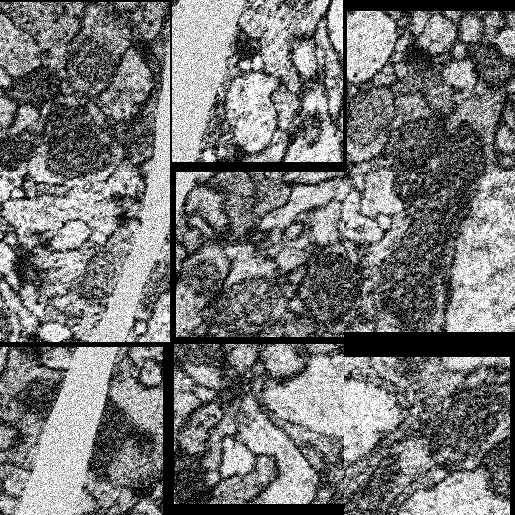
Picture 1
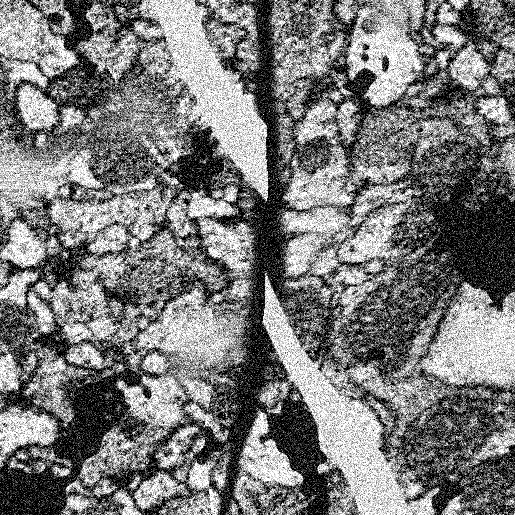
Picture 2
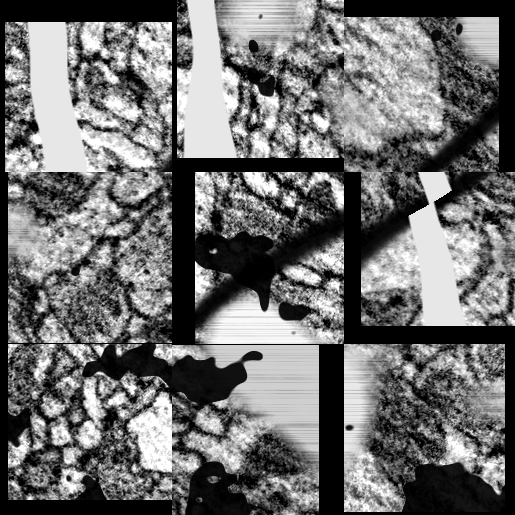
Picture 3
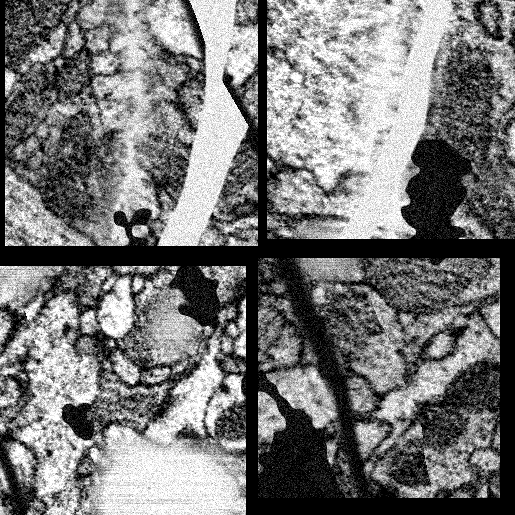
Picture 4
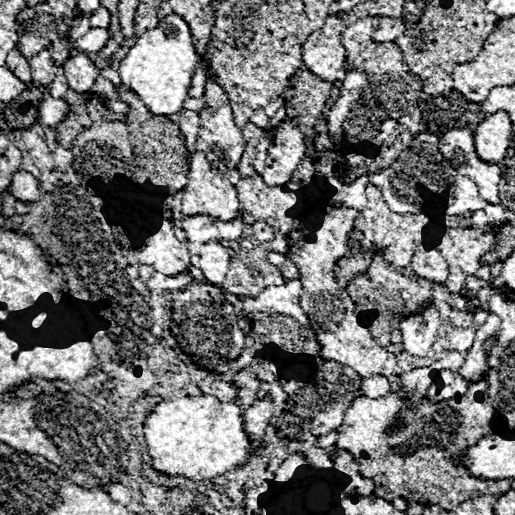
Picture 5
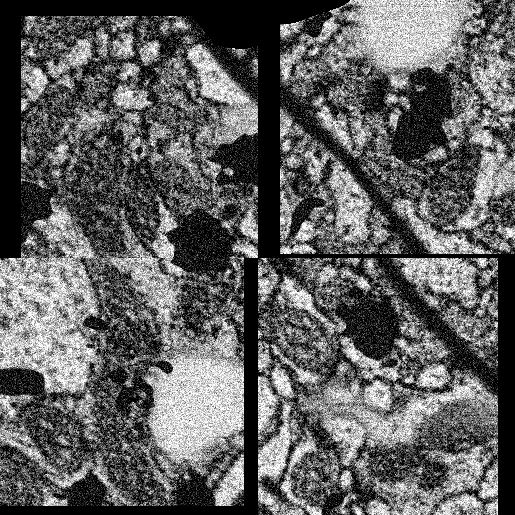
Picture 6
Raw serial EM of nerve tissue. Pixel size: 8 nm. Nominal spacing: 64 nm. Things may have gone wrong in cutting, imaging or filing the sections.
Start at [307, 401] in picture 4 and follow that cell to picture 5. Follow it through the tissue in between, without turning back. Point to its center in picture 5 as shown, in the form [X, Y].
[201, 437]

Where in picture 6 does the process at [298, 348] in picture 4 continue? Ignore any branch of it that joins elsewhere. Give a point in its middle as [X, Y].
[225, 338]

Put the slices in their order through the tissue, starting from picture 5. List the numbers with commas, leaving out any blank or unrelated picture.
5, 2, 1, 3, 6, 4

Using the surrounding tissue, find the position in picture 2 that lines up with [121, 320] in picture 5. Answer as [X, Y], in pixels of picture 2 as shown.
[400, 319]

